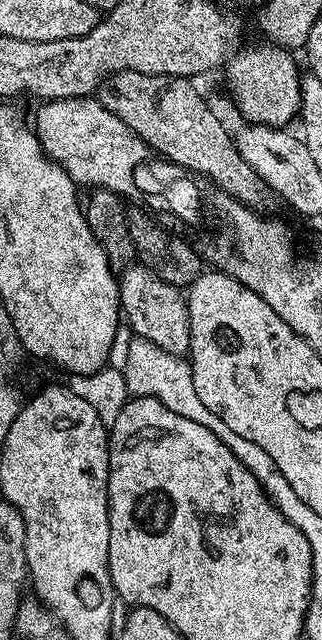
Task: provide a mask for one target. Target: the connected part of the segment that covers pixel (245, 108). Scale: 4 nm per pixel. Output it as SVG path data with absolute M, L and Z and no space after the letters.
M268 40L260 41L254 46L242 45L228 59L223 73L229 81L233 102L246 123L285 128L301 112L302 75L297 74L297 62L293 59L296 57L289 50Z

